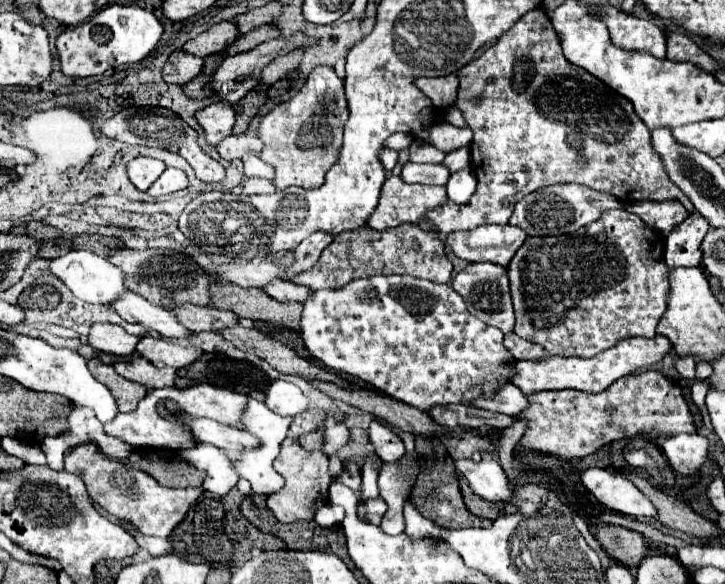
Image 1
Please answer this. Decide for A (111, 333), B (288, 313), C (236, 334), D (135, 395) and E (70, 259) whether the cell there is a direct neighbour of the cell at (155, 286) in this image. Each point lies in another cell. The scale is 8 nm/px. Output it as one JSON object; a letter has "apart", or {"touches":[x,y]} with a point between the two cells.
{"A":"apart","B":{"touches":[209,292]},"C":"apart","D":"apart","E":{"touches":[120,270]}}

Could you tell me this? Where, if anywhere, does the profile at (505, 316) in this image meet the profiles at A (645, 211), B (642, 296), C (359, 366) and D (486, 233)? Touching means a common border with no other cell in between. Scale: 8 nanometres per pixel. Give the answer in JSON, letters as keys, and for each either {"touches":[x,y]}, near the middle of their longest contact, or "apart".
{"A":"apart","B":{"touches":[510,298]},"C":{"touches":[472,313]},"D":{"touches":[490,262]}}

